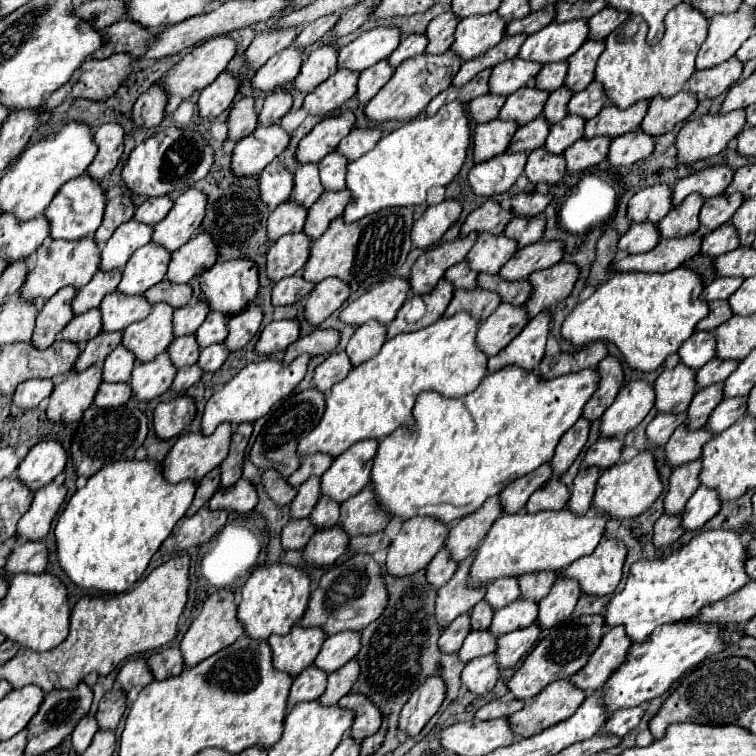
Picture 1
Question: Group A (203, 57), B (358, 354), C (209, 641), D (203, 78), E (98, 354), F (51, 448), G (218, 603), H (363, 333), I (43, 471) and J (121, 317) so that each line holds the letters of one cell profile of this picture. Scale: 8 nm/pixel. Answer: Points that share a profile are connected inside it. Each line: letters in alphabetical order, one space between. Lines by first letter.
A D
B H
C G
E
F I
J

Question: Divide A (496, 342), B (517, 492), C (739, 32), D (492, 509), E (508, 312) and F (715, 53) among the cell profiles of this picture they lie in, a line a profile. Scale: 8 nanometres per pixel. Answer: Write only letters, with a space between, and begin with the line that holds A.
A E
B
C F
D

